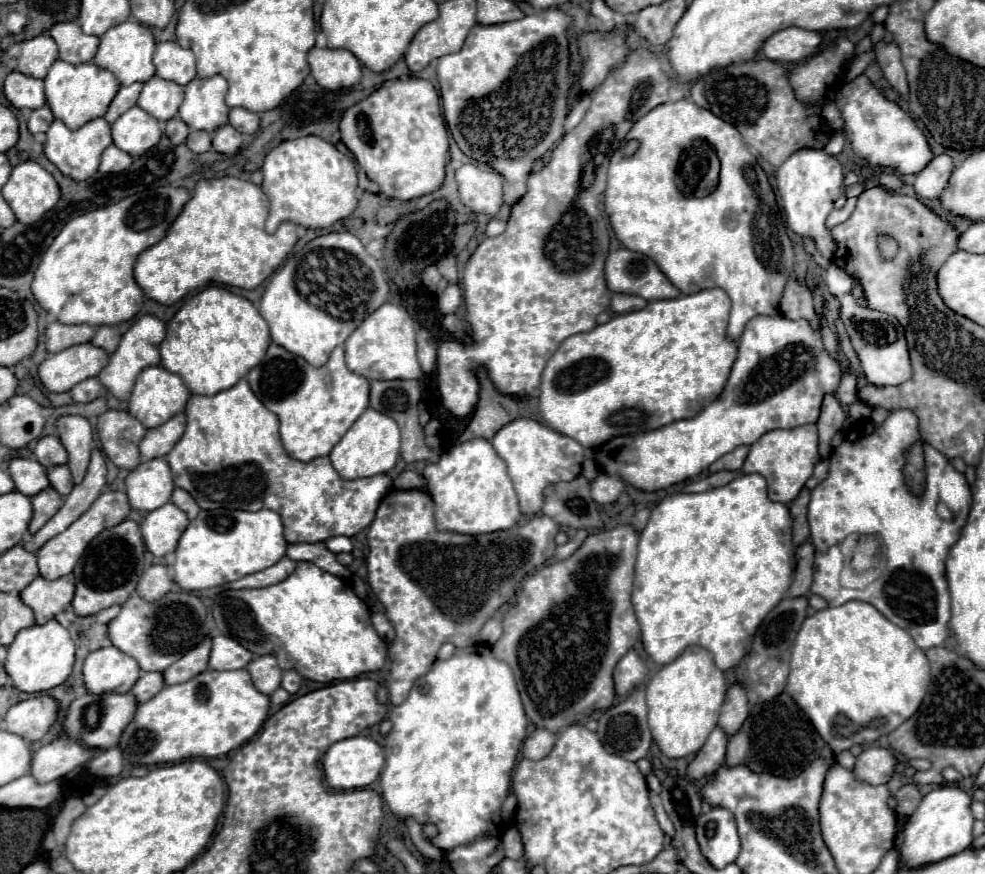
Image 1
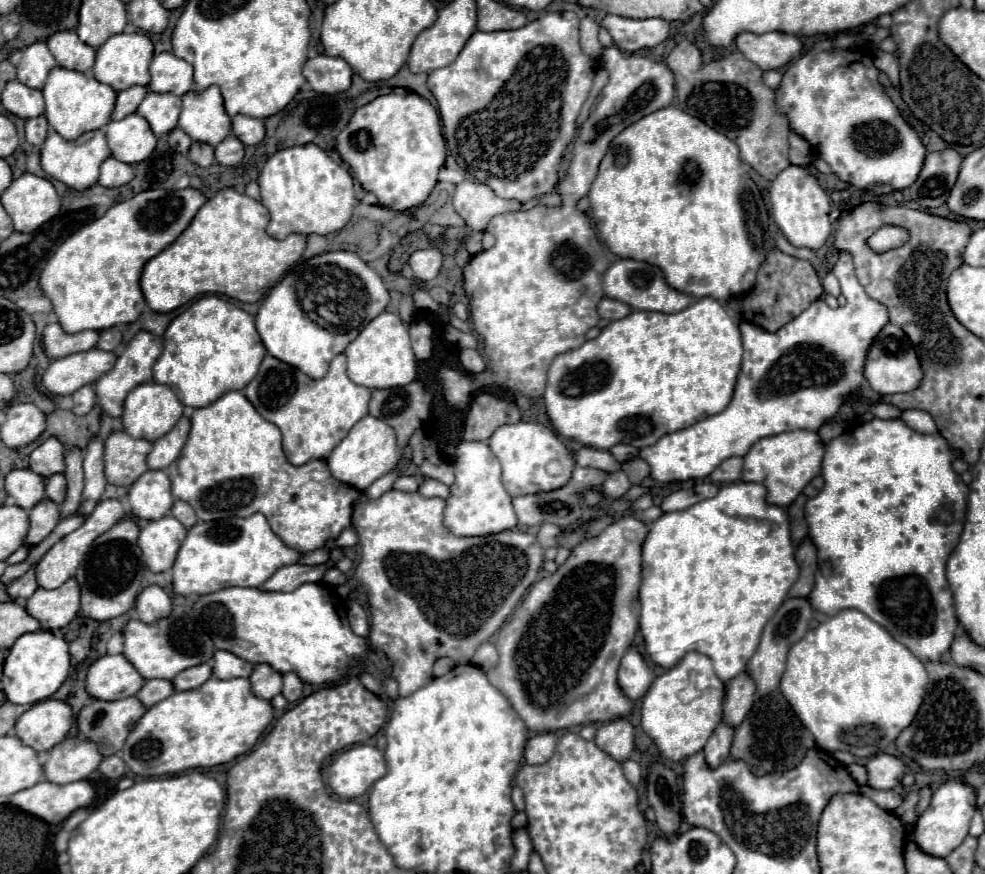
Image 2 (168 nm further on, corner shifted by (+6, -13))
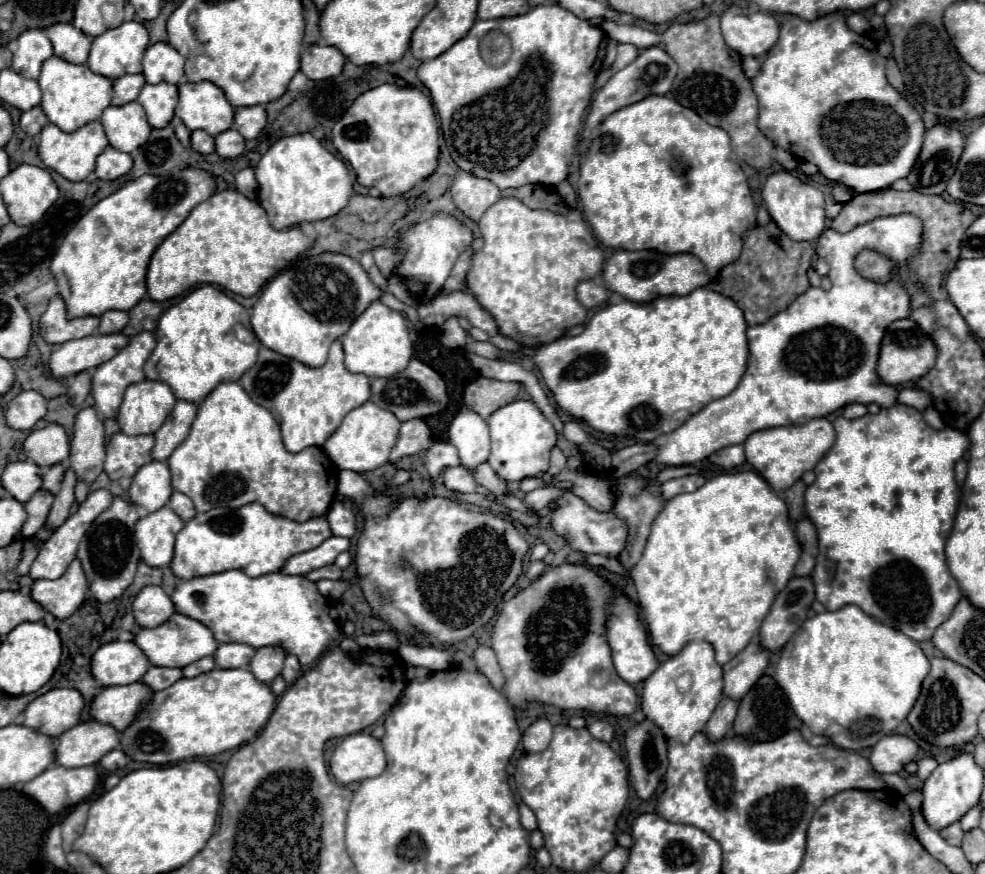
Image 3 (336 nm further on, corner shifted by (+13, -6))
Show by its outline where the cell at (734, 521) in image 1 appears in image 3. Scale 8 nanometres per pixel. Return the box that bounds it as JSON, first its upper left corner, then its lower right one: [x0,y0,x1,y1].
[609,471,800,665]

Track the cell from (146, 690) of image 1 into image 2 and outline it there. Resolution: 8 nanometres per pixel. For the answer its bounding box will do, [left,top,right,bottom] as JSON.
[137,680,173,708]

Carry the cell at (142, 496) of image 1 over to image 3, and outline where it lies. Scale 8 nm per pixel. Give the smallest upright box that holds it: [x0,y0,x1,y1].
[128,461,172,513]

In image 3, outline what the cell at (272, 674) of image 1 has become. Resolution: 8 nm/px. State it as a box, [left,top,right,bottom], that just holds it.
[250,647,286,683]

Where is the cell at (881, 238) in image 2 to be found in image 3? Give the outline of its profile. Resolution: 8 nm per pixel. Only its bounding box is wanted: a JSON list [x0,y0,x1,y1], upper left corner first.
[654,213,922,467]

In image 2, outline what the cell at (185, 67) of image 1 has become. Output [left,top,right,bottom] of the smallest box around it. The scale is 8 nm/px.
[149,52,193,96]

